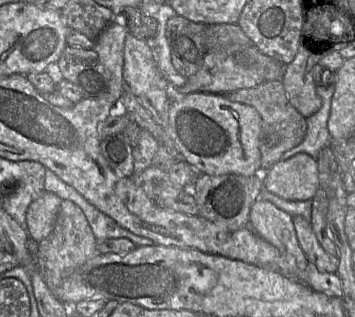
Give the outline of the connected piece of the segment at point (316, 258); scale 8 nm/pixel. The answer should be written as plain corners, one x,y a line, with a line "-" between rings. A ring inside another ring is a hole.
294,216
293,224
298,242
310,263
313,263
321,272
335,273
338,268
338,258
324,251
312,230
310,221
302,216

